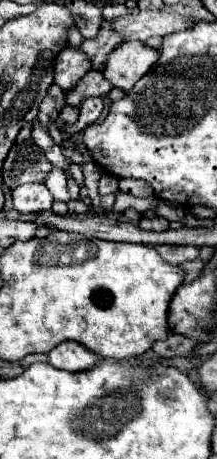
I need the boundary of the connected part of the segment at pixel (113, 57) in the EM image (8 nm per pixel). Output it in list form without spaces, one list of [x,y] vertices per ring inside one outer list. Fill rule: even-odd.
[[[123,41],[107,57],[103,75],[123,91],[131,87],[153,67],[159,59],[159,49],[153,49],[141,41]]]

